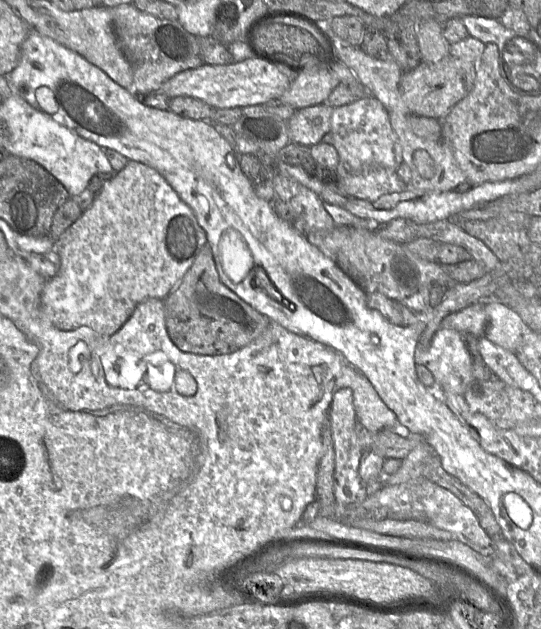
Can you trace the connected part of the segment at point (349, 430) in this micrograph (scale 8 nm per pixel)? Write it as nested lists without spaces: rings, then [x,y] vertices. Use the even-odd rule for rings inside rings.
[[[341,388],[334,394],[329,409],[329,421],[335,454],[333,475],[335,501],[338,505],[360,504],[368,496],[365,485],[359,475],[363,450],[356,433],[356,414],[353,405],[353,392],[350,388]]]

